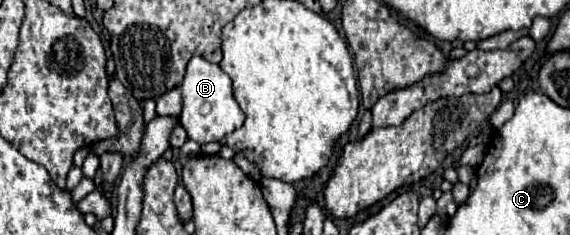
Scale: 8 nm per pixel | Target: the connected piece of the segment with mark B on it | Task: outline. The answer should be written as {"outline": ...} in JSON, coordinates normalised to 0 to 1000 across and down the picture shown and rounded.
{"outline":[[[342,234],[328,268],[328,311],[318,353],[318,396],[321,396],[321,481],[314,498],[314,523],[328,557],[332,591],[346,600],[349,617],[370,609],[370,600],[388,600],[398,566],[405,566],[426,532],[430,489],[419,464],[416,430],[409,421],[405,336],[384,277]]]}

